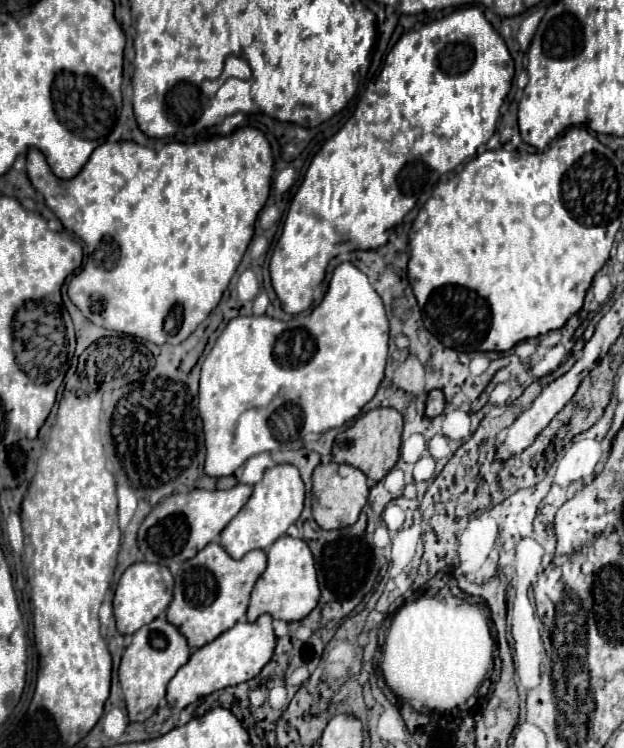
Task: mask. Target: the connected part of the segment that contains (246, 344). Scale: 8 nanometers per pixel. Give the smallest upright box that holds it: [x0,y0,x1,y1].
[199,263,389,477]

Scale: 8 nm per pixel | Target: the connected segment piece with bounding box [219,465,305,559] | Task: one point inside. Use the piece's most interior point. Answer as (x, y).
(277, 500)

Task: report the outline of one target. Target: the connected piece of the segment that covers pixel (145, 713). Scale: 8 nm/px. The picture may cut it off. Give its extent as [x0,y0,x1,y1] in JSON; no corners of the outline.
[119,615,191,723]

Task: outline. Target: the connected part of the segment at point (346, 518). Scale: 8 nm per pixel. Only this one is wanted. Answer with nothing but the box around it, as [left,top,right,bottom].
[313,461,369,529]

